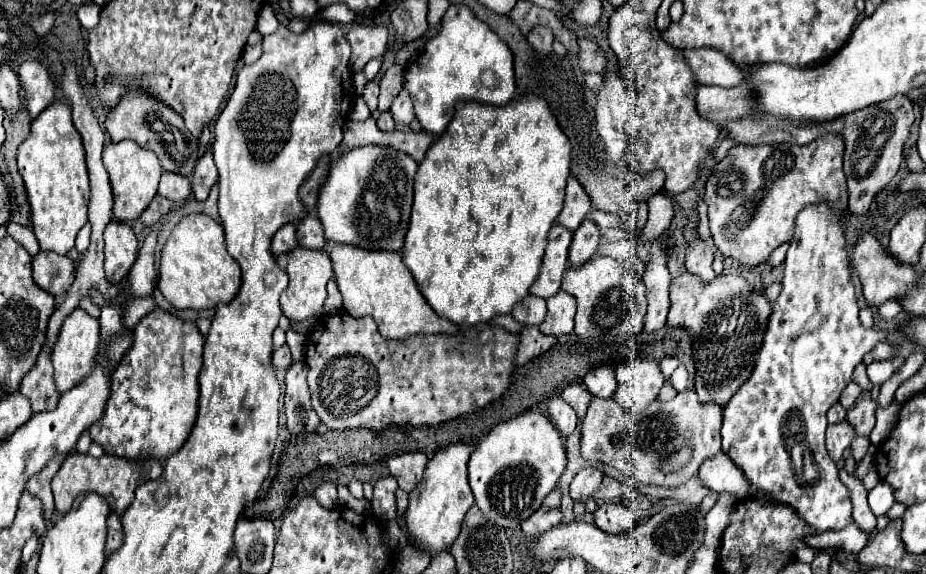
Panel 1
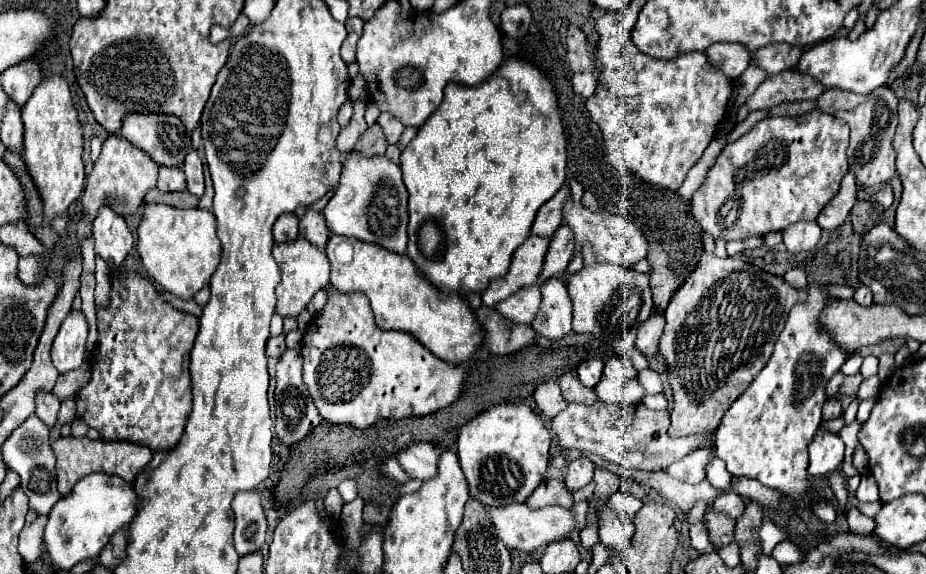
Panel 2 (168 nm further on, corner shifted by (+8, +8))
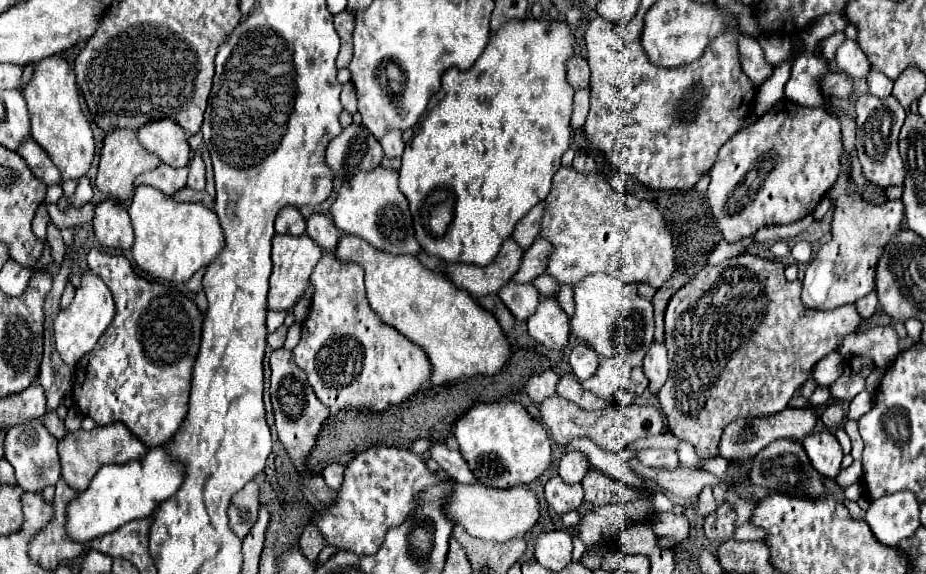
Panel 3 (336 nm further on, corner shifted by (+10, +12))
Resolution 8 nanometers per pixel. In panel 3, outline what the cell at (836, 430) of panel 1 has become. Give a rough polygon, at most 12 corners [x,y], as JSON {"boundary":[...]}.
{"boundary":[[829,430],[805,436],[813,468],[833,480],[843,450]]}

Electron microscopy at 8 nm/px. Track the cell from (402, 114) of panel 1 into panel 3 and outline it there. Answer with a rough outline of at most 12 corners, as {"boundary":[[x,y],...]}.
{"boundary":[[387,130],[379,140],[387,158],[403,154],[401,130]]}

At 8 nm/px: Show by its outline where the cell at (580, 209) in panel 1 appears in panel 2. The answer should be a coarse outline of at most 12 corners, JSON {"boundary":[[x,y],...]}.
{"boundary":[[565,184],[535,216],[531,234],[553,236],[563,220]]}

